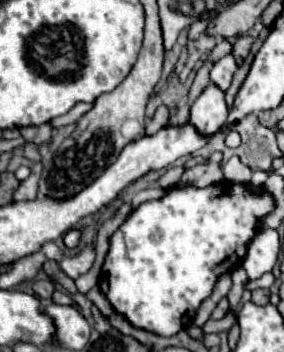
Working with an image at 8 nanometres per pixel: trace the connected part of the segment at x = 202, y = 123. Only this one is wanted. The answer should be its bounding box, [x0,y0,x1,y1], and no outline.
[190,84,228,134]

